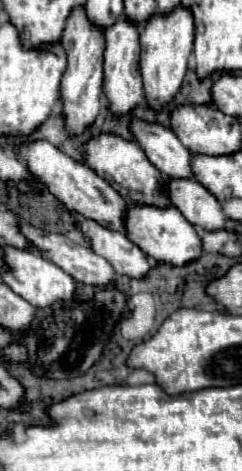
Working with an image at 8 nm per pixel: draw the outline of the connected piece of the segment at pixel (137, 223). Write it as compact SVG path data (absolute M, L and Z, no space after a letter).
M127 203L127 229L125 235L129 241L139 245L155 261L167 261L173 265L183 265L201 255L201 239L193 225L175 209L175 207L153 207L153 205L135 205Z

